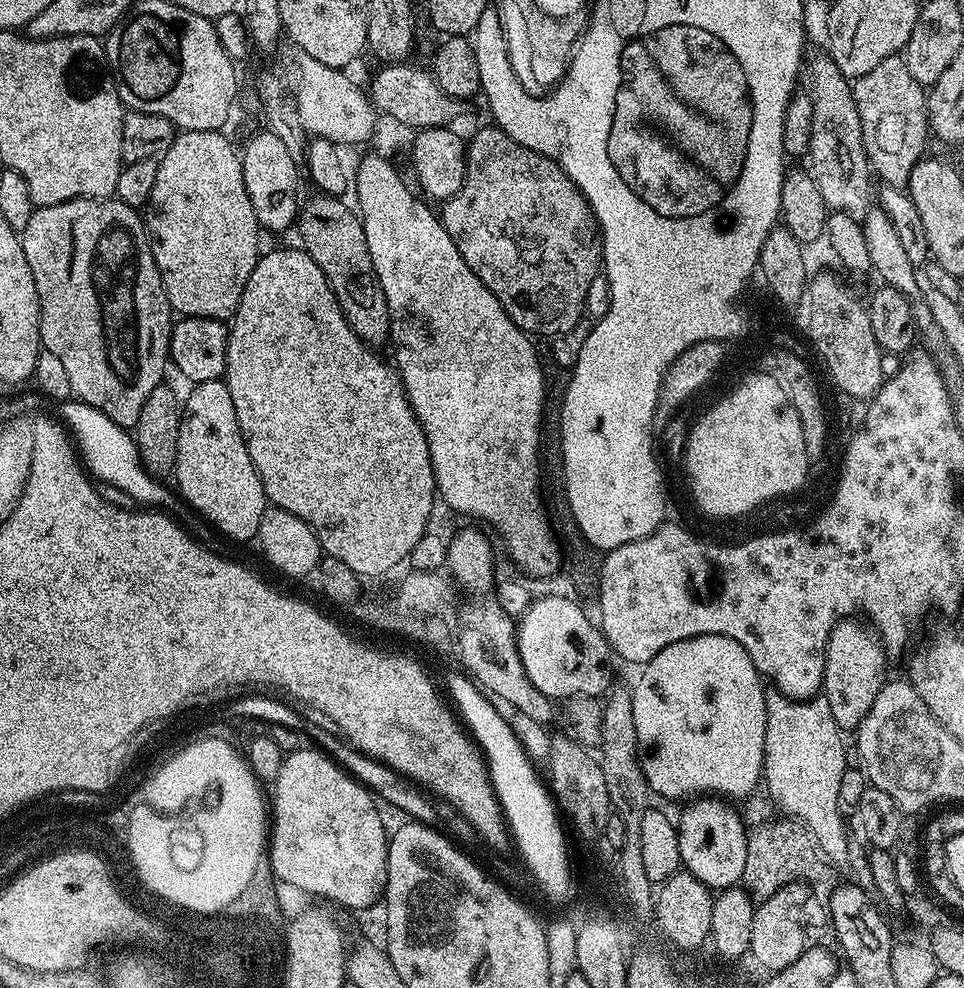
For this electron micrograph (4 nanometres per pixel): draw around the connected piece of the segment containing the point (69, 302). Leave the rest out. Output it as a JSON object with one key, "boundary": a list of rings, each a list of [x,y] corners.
{"boundary":[[[115,198],[71,200],[70,202],[58,202],[54,206],[33,207],[30,222],[26,222],[26,230],[19,233],[19,238],[22,250],[26,254],[26,262],[30,262],[30,274],[34,274],[34,286],[38,290],[40,342],[43,351],[55,354],[61,360],[66,374],[70,377],[72,395],[75,399],[96,407],[102,414],[112,419],[118,427],[127,430],[135,429],[138,414],[142,414],[142,406],[146,403],[146,398],[150,398],[150,390],[157,388],[165,379],[164,367],[167,369],[170,364],[168,343],[172,337],[174,323],[174,313],[166,298],[160,271],[152,257],[152,245],[148,239],[146,224],[141,213]]]}

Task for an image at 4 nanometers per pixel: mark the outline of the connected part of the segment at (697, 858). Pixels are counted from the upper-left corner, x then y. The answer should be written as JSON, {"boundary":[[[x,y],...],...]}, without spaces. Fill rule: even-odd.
{"boundary":[[[696,798],[683,805],[684,813],[678,816],[678,850],[680,863],[698,882],[710,890],[735,888],[743,881],[746,870],[746,846],[748,833],[742,816],[735,812],[733,805],[723,798]]]}

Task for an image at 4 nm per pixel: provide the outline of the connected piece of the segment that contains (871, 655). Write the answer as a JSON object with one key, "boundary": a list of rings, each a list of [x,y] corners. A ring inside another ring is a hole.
{"boundary":[[[863,619],[840,620],[834,626],[828,639],[828,648],[824,651],[822,699],[830,706],[830,714],[834,714],[834,722],[840,729],[856,730],[869,714],[874,700],[886,683],[887,659],[889,657],[879,636]]]}

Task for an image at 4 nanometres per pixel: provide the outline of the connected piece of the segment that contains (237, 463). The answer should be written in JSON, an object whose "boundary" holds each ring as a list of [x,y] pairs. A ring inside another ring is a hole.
{"boundary":[[[223,379],[202,382],[191,391],[188,401],[183,401],[182,404],[178,434],[174,481],[180,487],[179,499],[184,499],[198,515],[205,516],[222,535],[229,536],[232,540],[255,541],[262,514],[268,511],[270,505],[268,495],[264,493],[264,487],[258,478],[258,470],[254,470],[254,462],[250,462],[250,454],[238,426],[238,414],[234,414],[234,398],[230,398],[230,390]]]}

